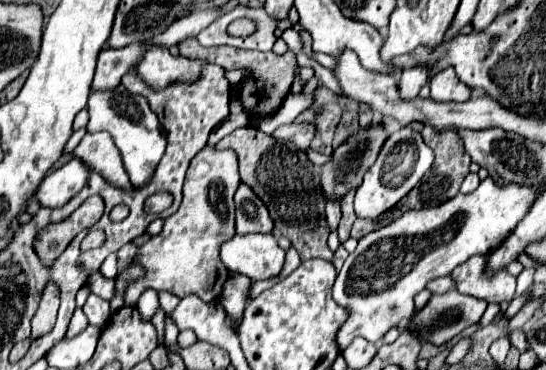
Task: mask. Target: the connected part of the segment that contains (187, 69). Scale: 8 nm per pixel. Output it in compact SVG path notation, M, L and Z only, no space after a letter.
M147 48L147 52L141 58L141 78L155 86L157 90L167 86L167 82L173 82L175 78L183 78L183 82L197 78L199 68L203 66L203 60L187 60L179 55L171 56L167 48Z

